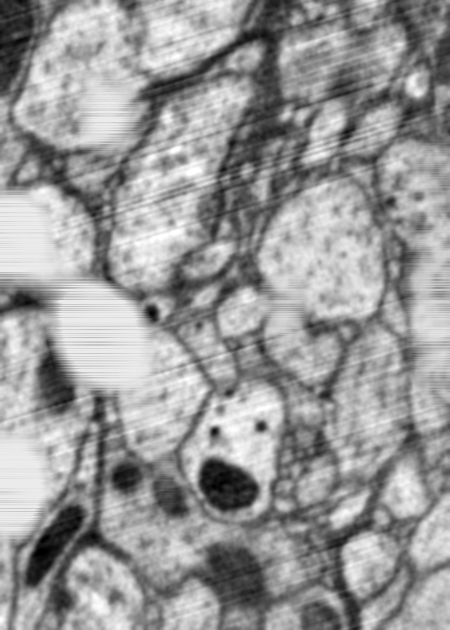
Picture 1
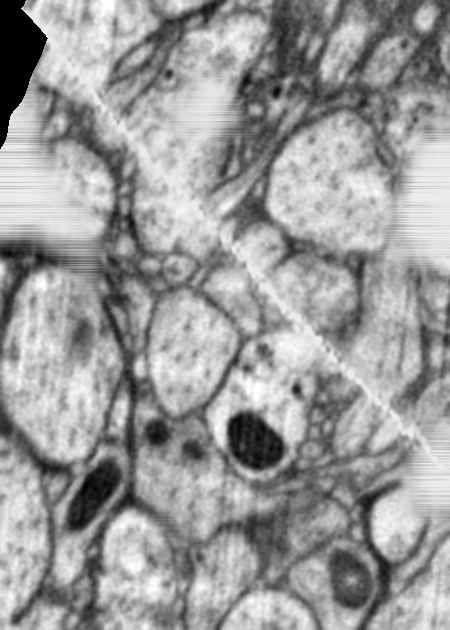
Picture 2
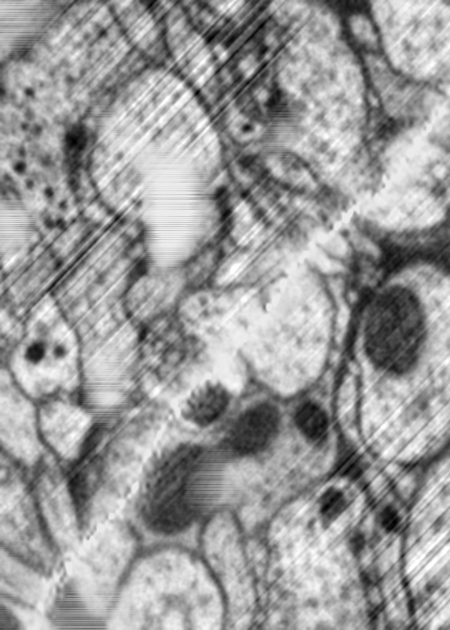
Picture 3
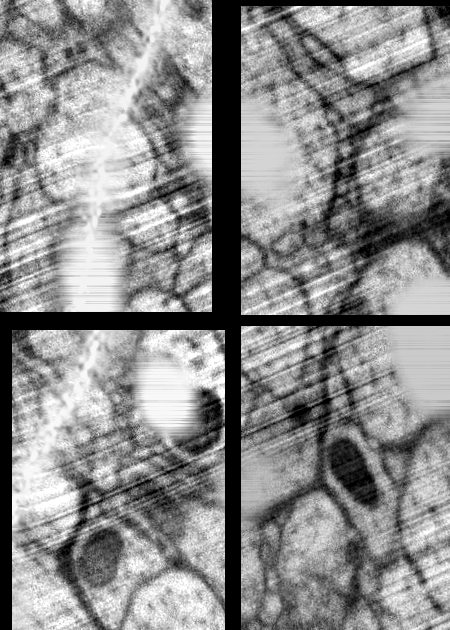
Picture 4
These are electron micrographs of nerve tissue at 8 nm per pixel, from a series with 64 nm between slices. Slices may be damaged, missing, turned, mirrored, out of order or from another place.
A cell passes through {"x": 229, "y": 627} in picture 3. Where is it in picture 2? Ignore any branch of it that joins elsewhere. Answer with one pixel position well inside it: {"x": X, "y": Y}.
{"x": 227, "y": 568}

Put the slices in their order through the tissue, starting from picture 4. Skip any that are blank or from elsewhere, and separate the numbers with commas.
4, 2, 1, 3

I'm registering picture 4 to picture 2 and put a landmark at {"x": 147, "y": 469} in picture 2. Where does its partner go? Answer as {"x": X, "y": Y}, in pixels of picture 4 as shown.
{"x": 310, "y": 454}

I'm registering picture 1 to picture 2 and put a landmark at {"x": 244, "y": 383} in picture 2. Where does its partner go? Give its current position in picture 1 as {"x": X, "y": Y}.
{"x": 217, "y": 422}

